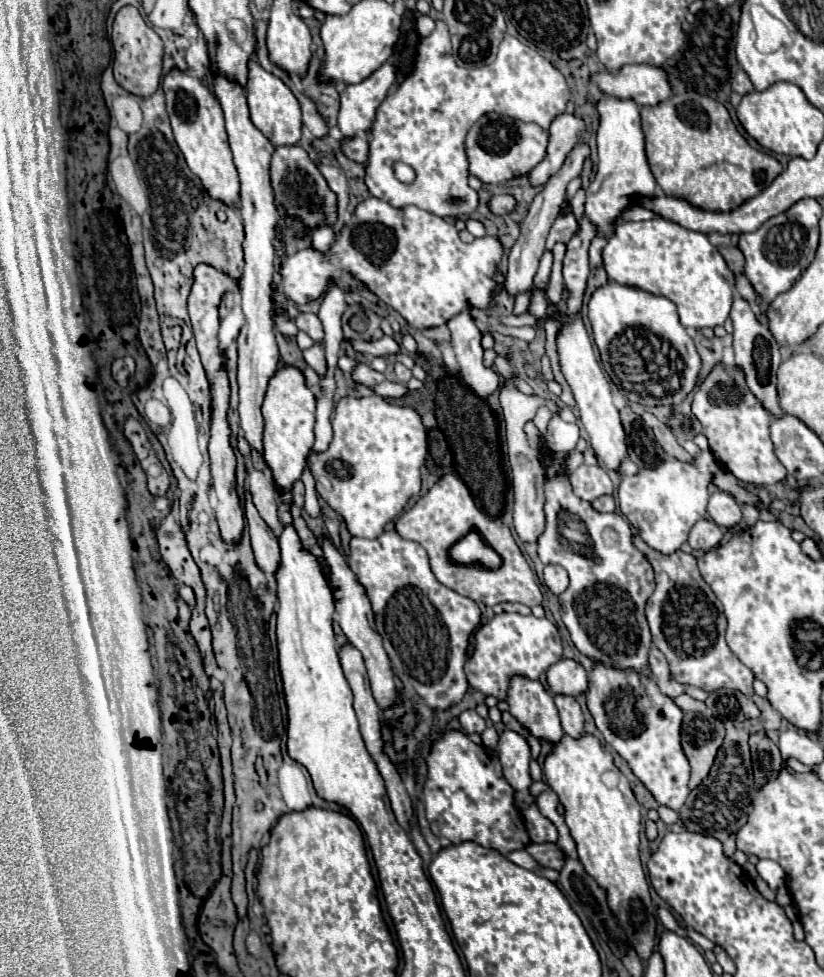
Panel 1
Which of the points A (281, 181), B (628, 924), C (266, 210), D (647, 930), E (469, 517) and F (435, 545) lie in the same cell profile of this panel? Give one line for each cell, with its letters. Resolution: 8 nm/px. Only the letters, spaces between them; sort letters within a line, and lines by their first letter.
A
B D
C
E F

